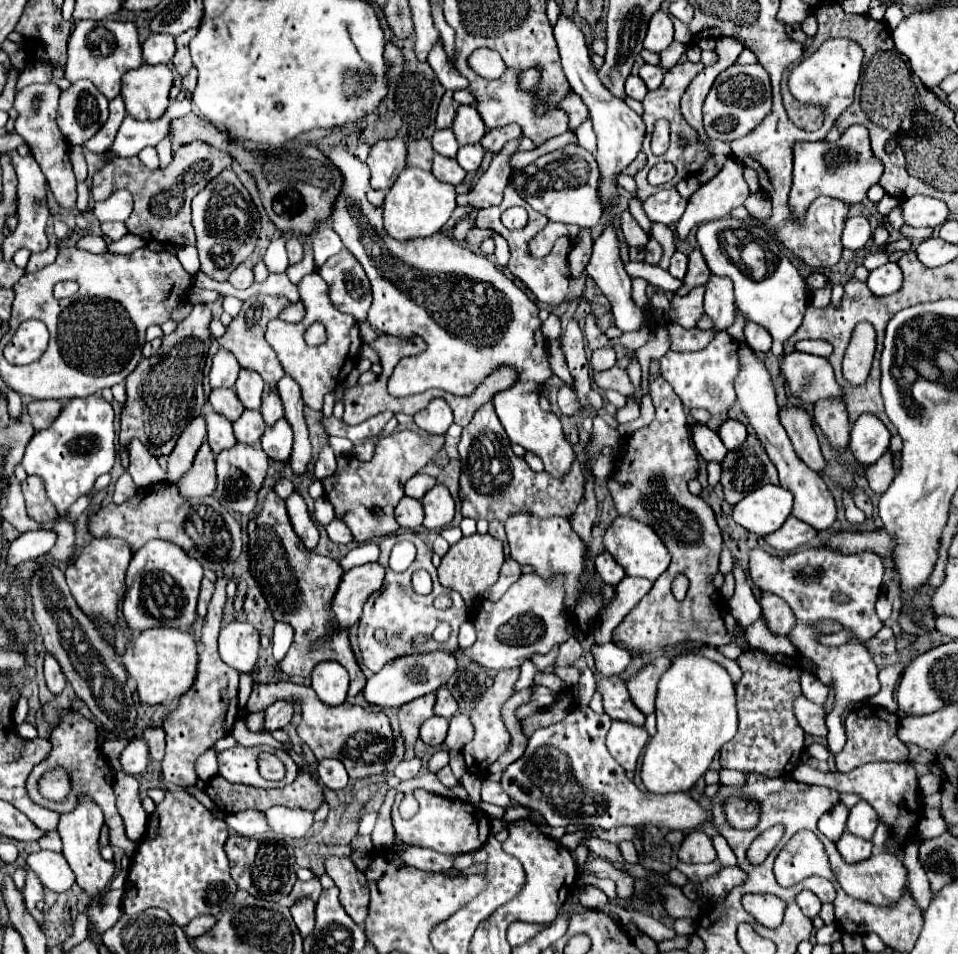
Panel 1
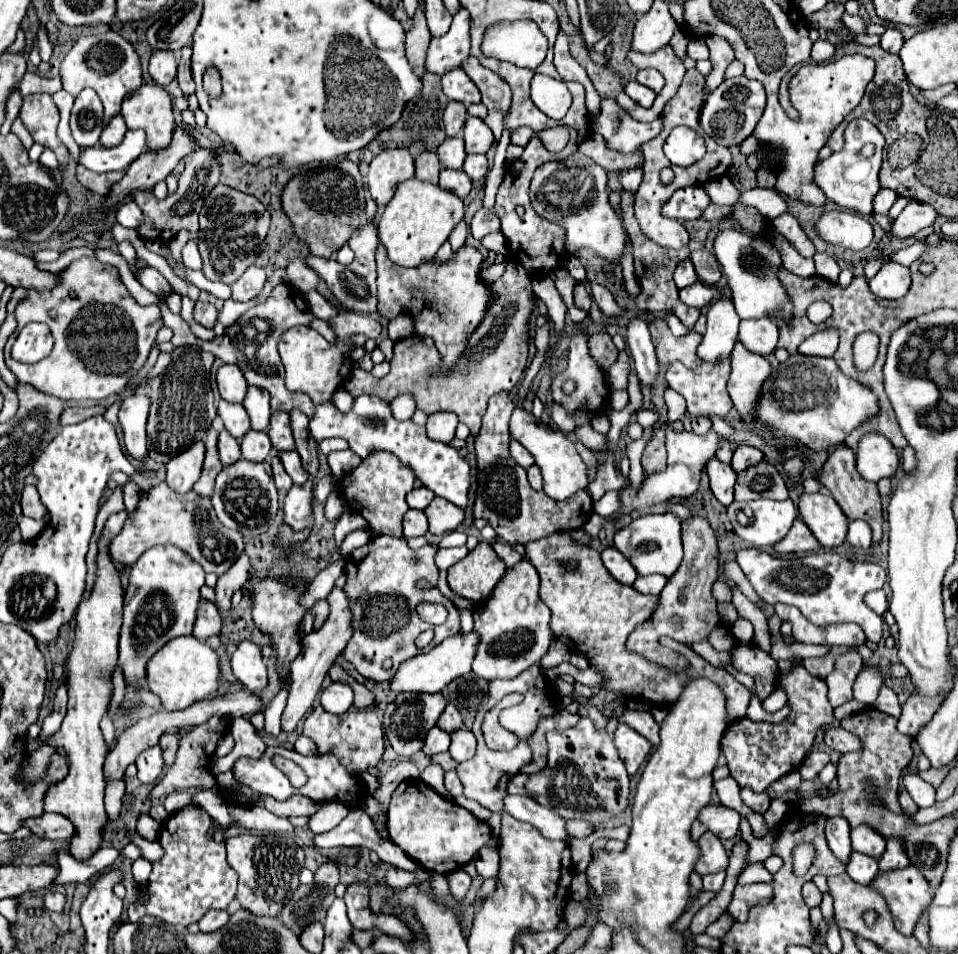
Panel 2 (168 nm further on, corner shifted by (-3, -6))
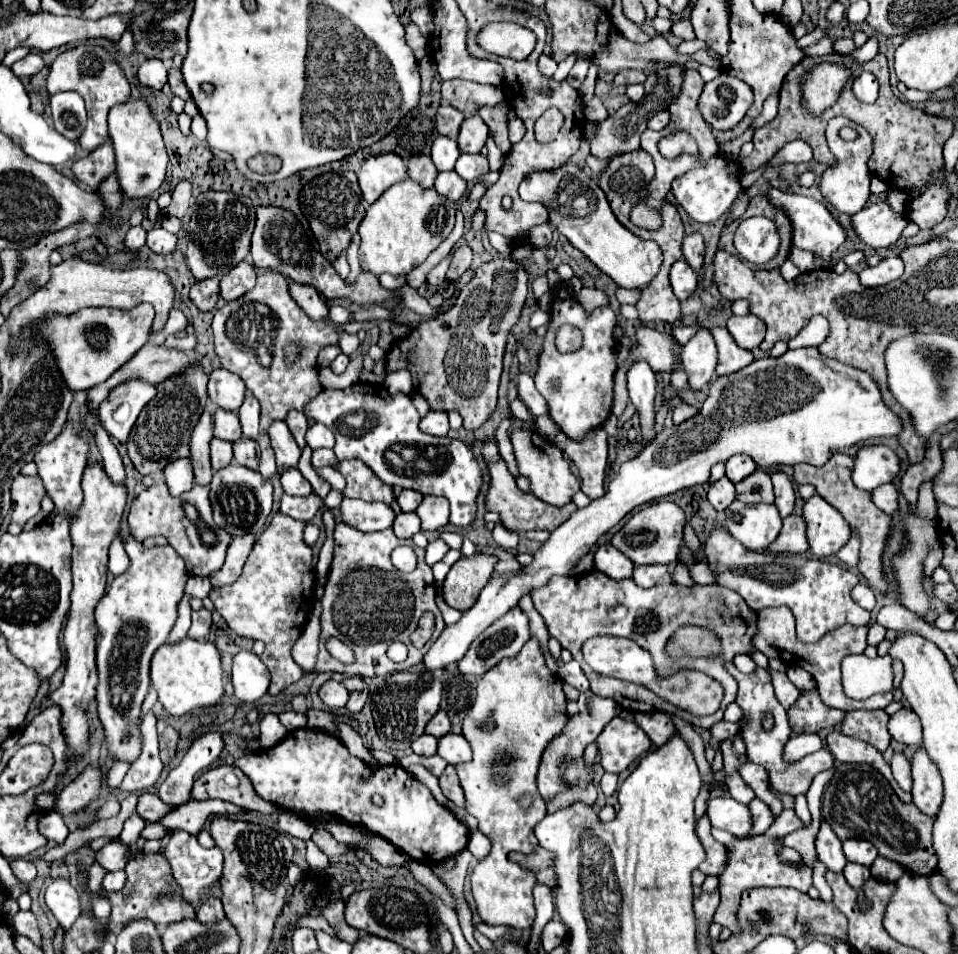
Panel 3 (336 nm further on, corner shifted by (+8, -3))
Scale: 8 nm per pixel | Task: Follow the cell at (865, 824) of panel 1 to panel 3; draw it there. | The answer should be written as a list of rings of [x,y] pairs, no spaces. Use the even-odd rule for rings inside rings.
[[[849,839],[843,841],[843,853],[847,857],[847,861],[853,863],[861,863],[861,865],[871,865],[877,857],[877,849],[873,847],[873,843],[869,841],[861,841],[861,839]]]

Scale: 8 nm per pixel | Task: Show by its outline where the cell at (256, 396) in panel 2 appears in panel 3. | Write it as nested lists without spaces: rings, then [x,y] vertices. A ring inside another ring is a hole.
[[[253,395],[245,397],[237,415],[241,419],[243,435],[251,437],[251,439],[257,439],[259,437],[259,405],[257,405],[257,399]]]

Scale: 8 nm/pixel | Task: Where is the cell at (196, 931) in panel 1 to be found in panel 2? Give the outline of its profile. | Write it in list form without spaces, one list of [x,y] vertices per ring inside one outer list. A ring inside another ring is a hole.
[[[208,910],[204,918],[198,922],[198,926],[202,932],[214,932],[214,930],[220,930],[228,922],[228,918],[230,916],[226,910]]]

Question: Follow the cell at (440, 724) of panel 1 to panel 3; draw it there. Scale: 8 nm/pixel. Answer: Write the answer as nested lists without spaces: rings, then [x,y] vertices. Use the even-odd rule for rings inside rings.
[[[423,733],[411,747],[413,747],[413,751],[417,755],[429,757],[429,755],[435,755],[437,753],[437,739],[431,737],[431,735],[427,735],[427,733]]]

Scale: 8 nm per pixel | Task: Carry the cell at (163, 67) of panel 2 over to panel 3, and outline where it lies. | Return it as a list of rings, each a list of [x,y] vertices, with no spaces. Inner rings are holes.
[[[145,59],[139,67],[139,81],[145,87],[161,89],[167,83],[167,67],[161,59]]]

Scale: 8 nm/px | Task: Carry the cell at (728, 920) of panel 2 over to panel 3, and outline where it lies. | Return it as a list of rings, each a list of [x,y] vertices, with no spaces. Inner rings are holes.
[[[785,809],[781,813],[781,817],[777,817],[775,823],[767,829],[767,833],[765,835],[759,835],[755,839],[741,841],[741,839],[733,837],[727,831],[713,829],[713,837],[719,843],[729,845],[729,849],[731,849],[729,867],[725,867],[725,871],[719,875],[721,903],[719,903],[719,907],[715,911],[715,917],[713,917],[715,923],[723,923],[731,931],[735,931],[737,929],[735,913],[737,913],[737,907],[739,907],[741,891],[751,889],[751,887],[793,887],[793,889],[797,889],[801,893],[807,893],[807,889],[811,887],[811,869],[807,865],[795,867],[795,865],[789,865],[789,863],[781,863],[777,859],[777,851],[781,849],[781,845],[777,843],[777,839],[783,837],[783,835],[787,835],[787,833],[791,833],[791,831],[795,831],[795,829],[799,829],[799,827],[805,827],[805,823],[795,815],[793,809]]]

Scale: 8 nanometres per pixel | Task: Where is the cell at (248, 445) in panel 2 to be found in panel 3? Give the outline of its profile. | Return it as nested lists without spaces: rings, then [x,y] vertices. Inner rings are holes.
[[[241,437],[237,443],[233,443],[233,453],[235,461],[239,465],[245,465],[249,469],[257,469],[259,457],[257,457],[257,441],[249,437]]]

